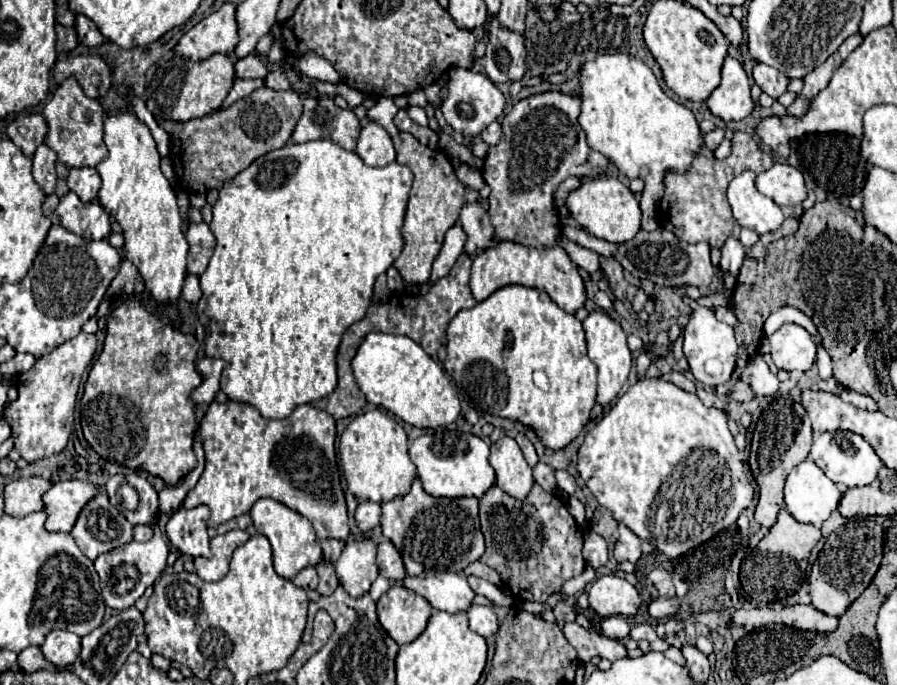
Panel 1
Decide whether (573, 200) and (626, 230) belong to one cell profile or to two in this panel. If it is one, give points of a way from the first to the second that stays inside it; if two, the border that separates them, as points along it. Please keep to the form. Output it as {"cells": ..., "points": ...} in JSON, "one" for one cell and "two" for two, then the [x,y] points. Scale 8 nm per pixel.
{"cells":"one","points":[[626,213]]}

